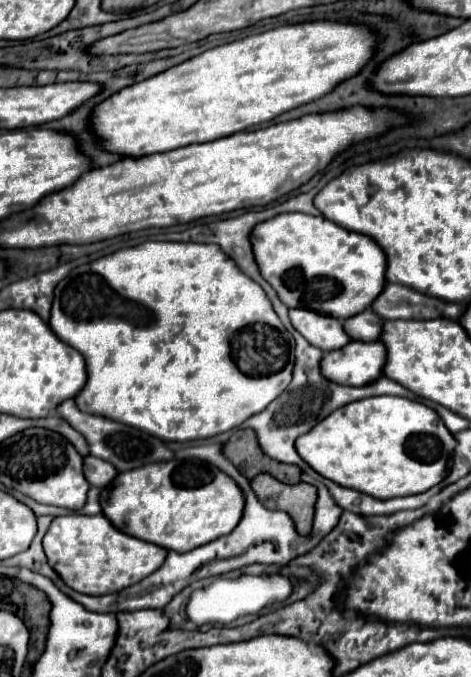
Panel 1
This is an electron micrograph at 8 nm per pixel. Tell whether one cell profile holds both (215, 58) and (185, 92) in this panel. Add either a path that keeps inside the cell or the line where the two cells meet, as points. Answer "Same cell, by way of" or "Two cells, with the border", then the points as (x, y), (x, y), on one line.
Same cell, by way of (204, 87), (189, 94)

